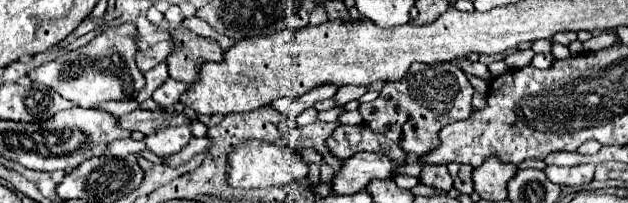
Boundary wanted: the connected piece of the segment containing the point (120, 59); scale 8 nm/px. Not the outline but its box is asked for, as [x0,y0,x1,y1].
[27,24,145,108]

